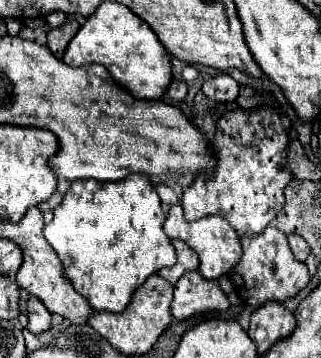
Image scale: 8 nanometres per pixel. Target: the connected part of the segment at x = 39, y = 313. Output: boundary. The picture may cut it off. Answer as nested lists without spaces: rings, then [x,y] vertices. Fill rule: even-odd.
[[[30,297],[28,301],[28,327],[30,333],[42,333],[50,329],[50,313],[46,311],[44,303],[36,297]]]

